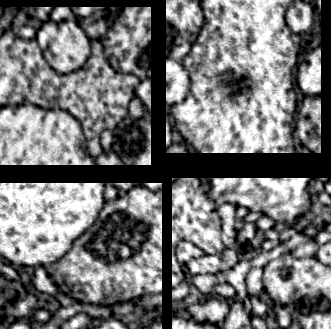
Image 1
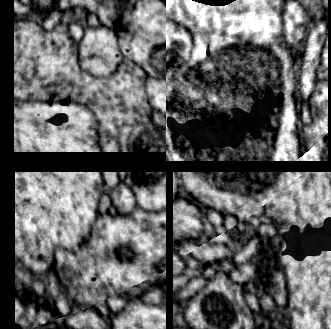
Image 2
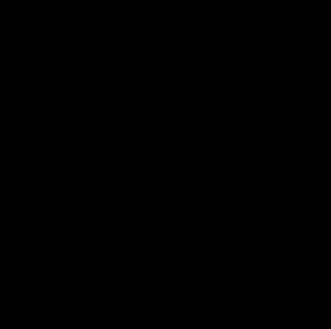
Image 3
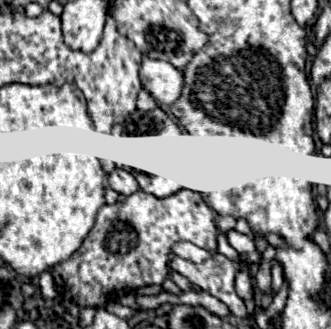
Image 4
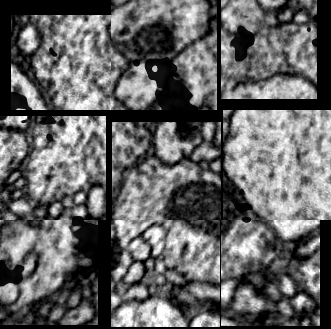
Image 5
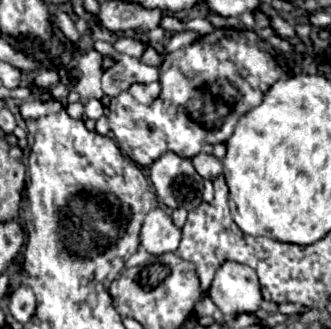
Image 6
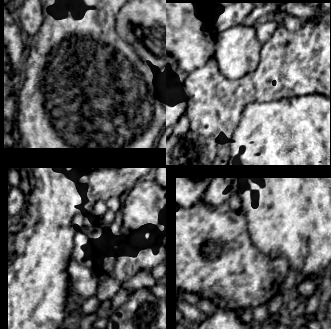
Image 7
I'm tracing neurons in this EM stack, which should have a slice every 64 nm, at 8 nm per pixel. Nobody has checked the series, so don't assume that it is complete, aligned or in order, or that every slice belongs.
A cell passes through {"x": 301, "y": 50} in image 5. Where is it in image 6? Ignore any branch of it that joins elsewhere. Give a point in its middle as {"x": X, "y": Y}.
{"x": 292, "y": 272}

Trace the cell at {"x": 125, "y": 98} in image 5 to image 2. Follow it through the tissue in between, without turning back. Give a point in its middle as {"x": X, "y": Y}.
{"x": 163, "y": 95}

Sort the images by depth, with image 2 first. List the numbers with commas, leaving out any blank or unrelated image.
2, 7, 4, 6, 1, 5

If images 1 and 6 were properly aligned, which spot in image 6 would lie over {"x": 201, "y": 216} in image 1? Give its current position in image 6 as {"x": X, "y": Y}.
{"x": 124, "y": 128}

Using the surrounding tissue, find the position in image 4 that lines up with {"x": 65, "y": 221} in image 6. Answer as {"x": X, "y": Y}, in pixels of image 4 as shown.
{"x": 267, "y": 89}

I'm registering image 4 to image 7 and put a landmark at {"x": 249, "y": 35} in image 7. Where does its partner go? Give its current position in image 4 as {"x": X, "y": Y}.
{"x": 77, "y": 10}

